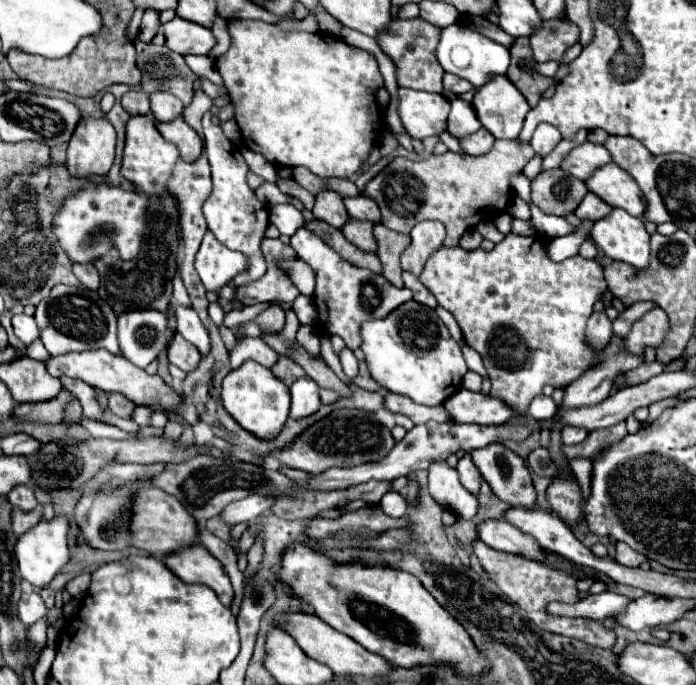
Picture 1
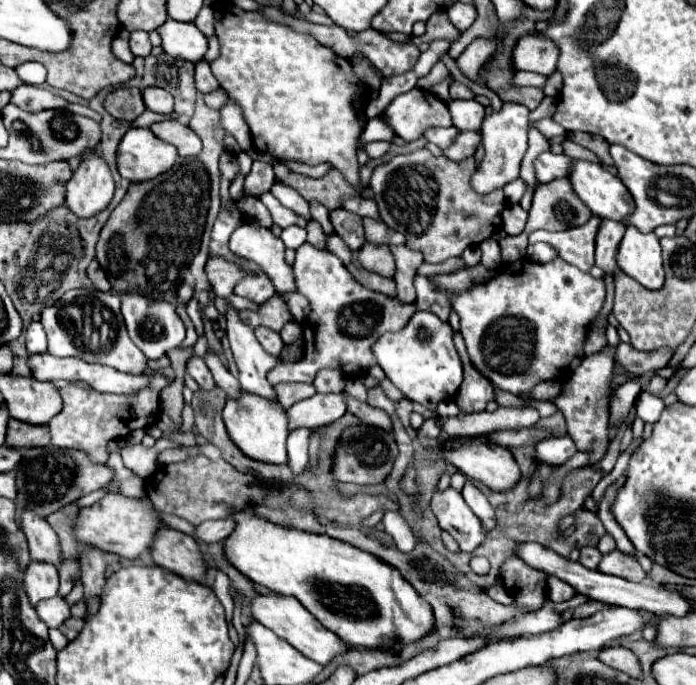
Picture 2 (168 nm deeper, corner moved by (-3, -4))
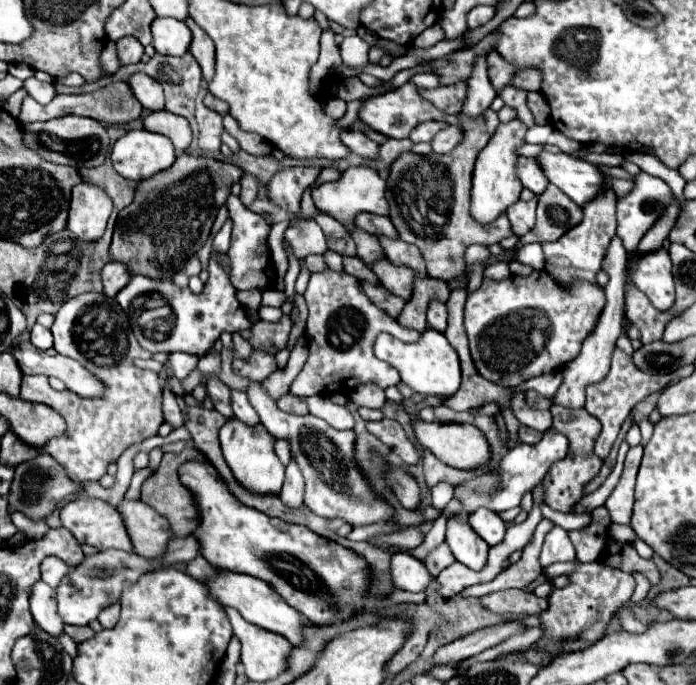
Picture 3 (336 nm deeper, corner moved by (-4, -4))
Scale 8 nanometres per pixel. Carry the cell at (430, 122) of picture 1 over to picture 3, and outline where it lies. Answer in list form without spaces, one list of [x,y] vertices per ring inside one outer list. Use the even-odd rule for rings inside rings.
[[[407,82],[403,86],[399,86],[397,90],[391,90],[387,94],[381,94],[381,96],[373,96],[373,98],[367,98],[361,108],[359,108],[359,118],[361,122],[365,122],[369,128],[381,132],[383,136],[387,138],[409,138],[409,132],[421,124],[421,122],[427,122],[427,120],[443,120],[447,114],[441,114],[431,102],[425,102],[417,90],[415,90],[415,84],[413,82]]]

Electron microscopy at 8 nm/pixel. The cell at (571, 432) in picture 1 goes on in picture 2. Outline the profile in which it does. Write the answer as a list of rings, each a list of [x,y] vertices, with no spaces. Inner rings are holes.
[[[560,436],[560,438],[552,438],[548,442],[540,442],[540,446],[536,446],[536,460],[560,466],[566,460],[570,460],[576,452],[578,452],[578,448],[576,448],[574,440],[570,436]]]

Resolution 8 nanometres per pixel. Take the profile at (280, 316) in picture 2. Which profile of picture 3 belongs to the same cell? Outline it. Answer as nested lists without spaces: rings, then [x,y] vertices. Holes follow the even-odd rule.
[[[283,316],[281,322],[255,322],[255,326],[247,332],[241,332],[241,336],[255,348],[263,350],[267,354],[277,354],[287,346],[289,340],[289,330],[291,330],[291,320],[289,316]]]

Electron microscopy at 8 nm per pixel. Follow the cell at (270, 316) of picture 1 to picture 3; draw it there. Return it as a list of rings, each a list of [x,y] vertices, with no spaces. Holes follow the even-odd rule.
[[[253,350],[253,356],[247,362],[243,362],[239,358],[233,360],[233,372],[237,376],[247,378],[249,382],[263,382],[275,370],[277,370],[275,356],[261,354],[261,350]]]

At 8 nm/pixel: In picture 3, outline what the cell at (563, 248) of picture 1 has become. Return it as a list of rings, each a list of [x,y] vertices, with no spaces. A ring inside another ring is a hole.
[[[525,244],[525,246],[521,246],[519,252],[517,252],[517,260],[521,264],[533,266],[535,270],[543,270],[545,258],[543,258],[543,252],[541,252],[541,244]]]

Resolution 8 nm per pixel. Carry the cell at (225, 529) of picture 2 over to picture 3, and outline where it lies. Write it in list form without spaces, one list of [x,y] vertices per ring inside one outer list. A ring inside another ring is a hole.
[[[193,536],[187,538],[173,538],[169,540],[169,546],[161,558],[141,558],[135,552],[123,552],[123,550],[105,550],[91,556],[83,556],[81,564],[73,566],[69,574],[61,580],[57,586],[57,602],[59,602],[59,614],[65,624],[75,626],[87,626],[89,622],[97,620],[99,612],[113,602],[119,602],[121,590],[125,580],[139,580],[143,574],[157,572],[165,566],[173,566],[177,562],[189,562],[199,554],[199,542]]]

